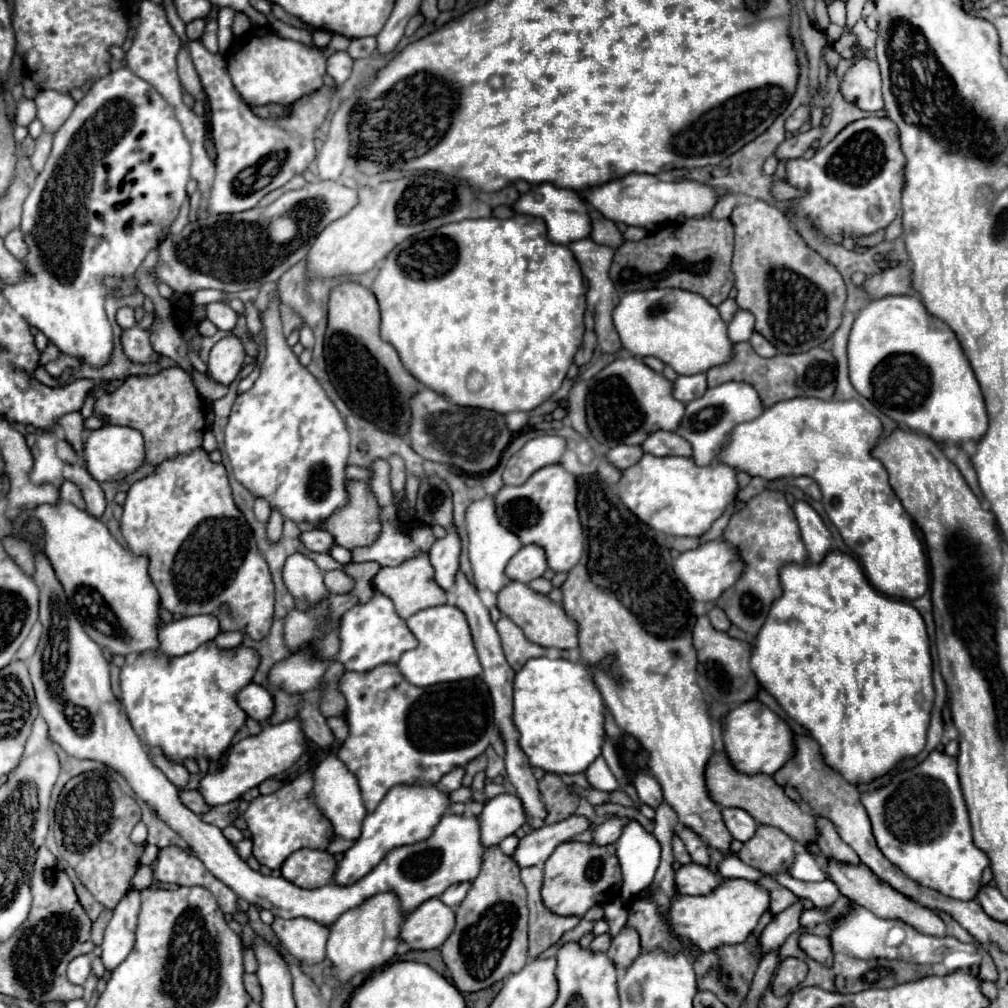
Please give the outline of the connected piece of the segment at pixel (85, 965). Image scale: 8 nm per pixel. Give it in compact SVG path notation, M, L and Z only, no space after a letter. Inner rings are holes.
M78 956L68 964L68 980L72 984L84 984L90 974L90 956Z

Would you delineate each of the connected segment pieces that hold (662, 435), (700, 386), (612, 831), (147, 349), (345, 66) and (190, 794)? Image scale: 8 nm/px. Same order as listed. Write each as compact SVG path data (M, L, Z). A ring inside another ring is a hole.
M664 430L648 436L642 448L644 452L650 452L654 456L692 456L692 446L682 436Z
M692 374L692 376L678 376L674 382L674 396L688 404L700 398L706 392L706 374Z
M612 816L612 818L604 820L602 824L594 826L594 844L600 844L600 846L614 844L620 838L622 828L628 822L630 822L630 818L616 818L616 816Z
M134 326L130 330L124 330L122 346L124 346L126 356L134 362L150 362L150 360L158 358L158 354L154 352L154 348L150 344L148 332L138 328L138 326Z
M334 52L328 58L328 70L330 70L330 76L336 80L336 86L340 86L350 76L352 64L354 60L350 58L348 52Z
M182 790L182 792L180 792L180 800L182 800L192 812L196 812L196 814L204 814L204 812L212 810L212 806L208 806L208 804L204 802L204 798L202 798L202 794L200 794L198 790Z

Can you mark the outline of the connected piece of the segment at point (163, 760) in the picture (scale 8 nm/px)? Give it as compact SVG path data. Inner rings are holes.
M150 748L150 758L154 760L154 764L168 776L168 780L172 784L176 784L176 788L186 788L188 780L190 780L190 774L188 770L182 766L182 764L174 764L170 762L158 748Z

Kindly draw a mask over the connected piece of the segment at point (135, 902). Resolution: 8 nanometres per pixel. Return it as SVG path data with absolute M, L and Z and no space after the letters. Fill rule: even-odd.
M130 888L120 904L114 908L114 916L104 932L102 942L102 962L106 970L114 970L126 960L136 938L136 918L140 910L140 892Z

